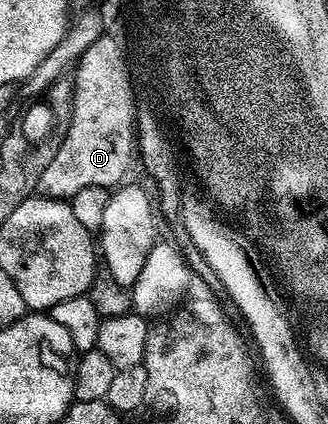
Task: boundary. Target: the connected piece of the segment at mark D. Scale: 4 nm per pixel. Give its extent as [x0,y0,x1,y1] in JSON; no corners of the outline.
[37,36,136,200]

